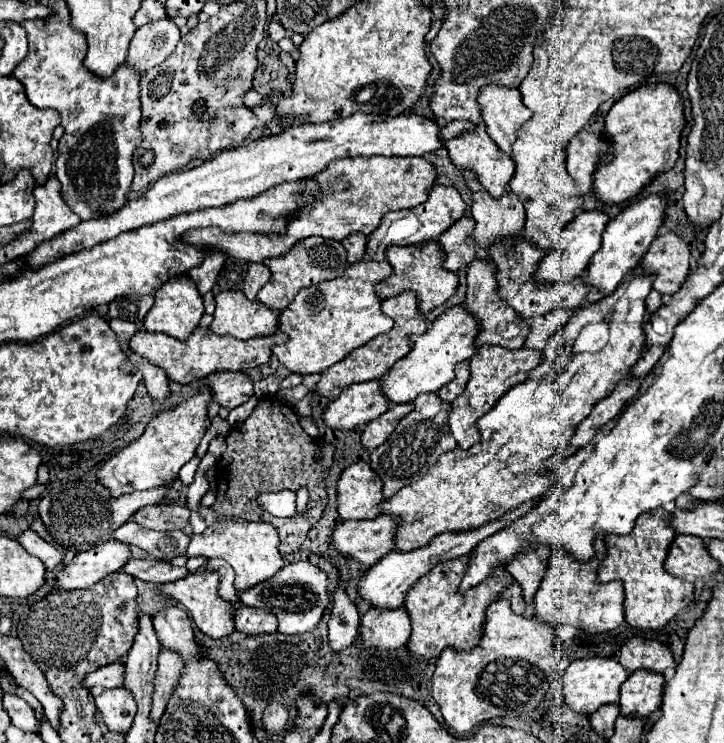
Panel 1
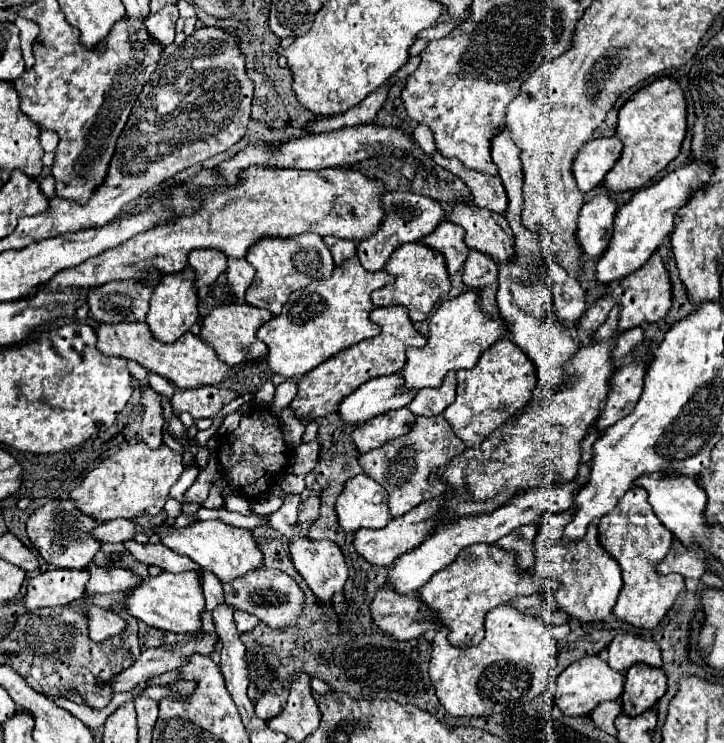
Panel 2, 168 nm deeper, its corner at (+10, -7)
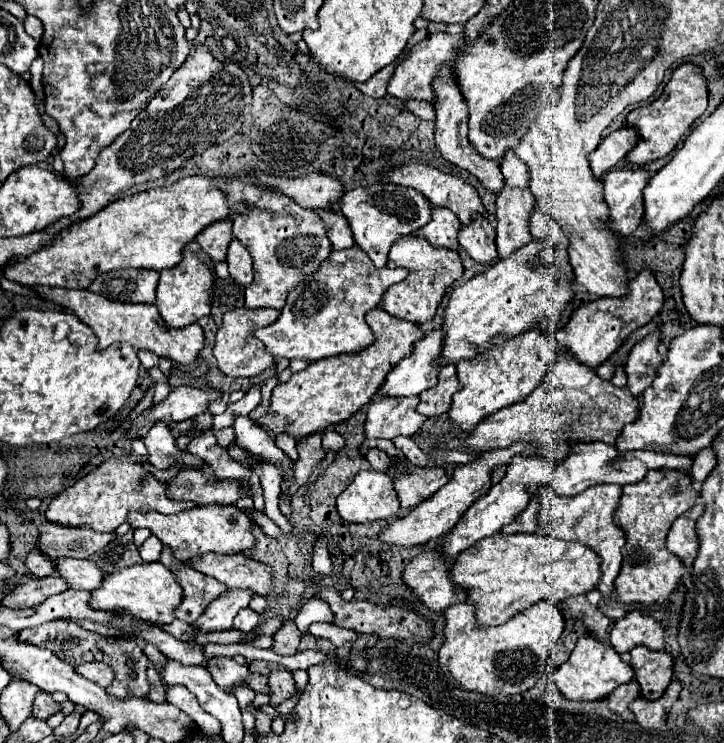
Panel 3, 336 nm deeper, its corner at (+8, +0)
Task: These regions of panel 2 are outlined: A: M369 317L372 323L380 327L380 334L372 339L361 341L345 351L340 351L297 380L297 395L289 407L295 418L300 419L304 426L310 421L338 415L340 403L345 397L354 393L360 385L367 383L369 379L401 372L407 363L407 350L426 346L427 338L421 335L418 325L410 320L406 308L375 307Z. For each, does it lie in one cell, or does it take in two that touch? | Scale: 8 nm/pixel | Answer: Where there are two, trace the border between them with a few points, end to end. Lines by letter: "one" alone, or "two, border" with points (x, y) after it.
A: one

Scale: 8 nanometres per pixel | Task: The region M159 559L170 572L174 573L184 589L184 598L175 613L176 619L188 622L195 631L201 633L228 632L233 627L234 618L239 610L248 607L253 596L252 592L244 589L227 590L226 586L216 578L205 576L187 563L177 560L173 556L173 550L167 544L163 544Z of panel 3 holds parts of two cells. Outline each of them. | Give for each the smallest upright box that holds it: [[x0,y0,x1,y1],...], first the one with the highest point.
[[159,544,227,625],[191,589,253,633]]

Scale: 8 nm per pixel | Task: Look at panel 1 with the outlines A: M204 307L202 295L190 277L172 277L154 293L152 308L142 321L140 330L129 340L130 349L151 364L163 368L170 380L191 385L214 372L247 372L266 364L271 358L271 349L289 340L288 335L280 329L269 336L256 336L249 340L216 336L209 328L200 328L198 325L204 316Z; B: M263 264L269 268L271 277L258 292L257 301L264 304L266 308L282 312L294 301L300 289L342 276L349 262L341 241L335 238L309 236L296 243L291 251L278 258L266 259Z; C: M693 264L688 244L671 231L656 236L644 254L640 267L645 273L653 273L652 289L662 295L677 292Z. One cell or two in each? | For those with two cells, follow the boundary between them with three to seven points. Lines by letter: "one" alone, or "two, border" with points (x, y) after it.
A: two, border (198, 326), (186, 339), (182, 340), (166, 333), (153, 332), (141, 328)
B: one
C: one

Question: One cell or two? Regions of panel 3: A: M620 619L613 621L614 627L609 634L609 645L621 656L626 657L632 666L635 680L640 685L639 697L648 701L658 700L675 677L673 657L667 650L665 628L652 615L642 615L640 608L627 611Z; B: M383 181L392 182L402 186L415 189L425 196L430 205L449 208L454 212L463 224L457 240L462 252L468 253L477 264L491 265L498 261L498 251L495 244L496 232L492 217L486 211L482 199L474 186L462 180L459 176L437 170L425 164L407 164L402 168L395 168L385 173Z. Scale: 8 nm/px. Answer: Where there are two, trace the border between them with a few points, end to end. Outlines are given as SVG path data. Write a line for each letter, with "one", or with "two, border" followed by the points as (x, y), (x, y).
A: two, border (666, 650), (652, 650), (643, 645), (637, 645), (627, 656)
B: two, border (491, 220), (476, 214), (470, 223), (463, 226)

